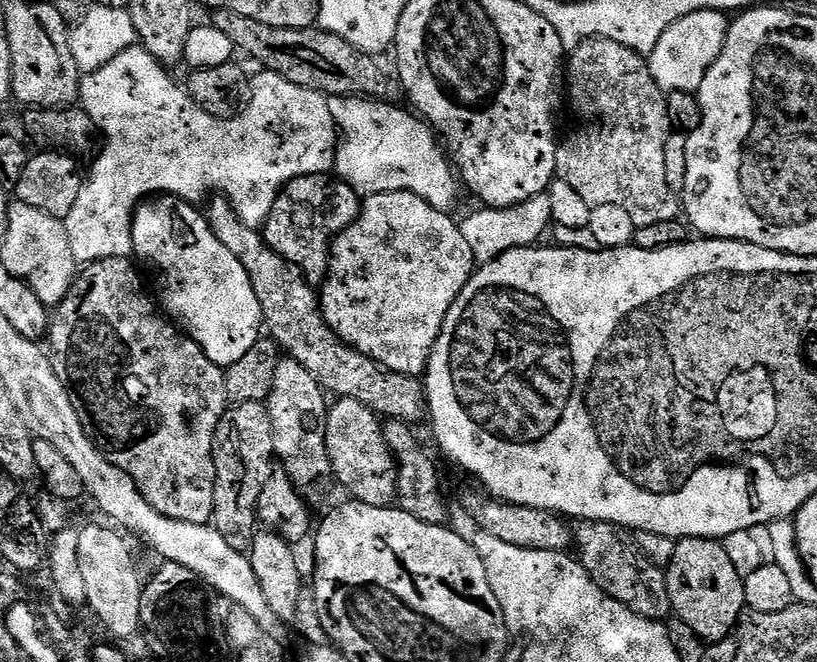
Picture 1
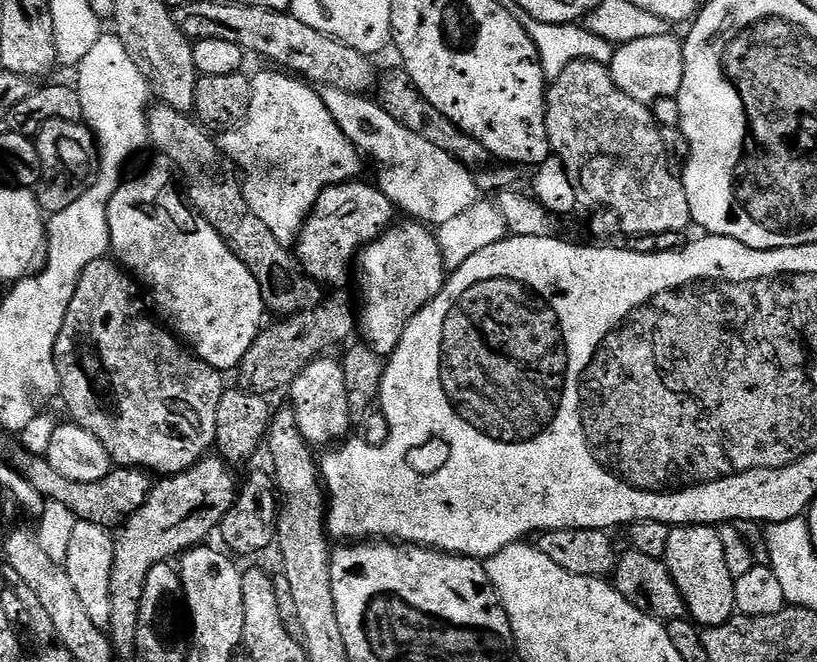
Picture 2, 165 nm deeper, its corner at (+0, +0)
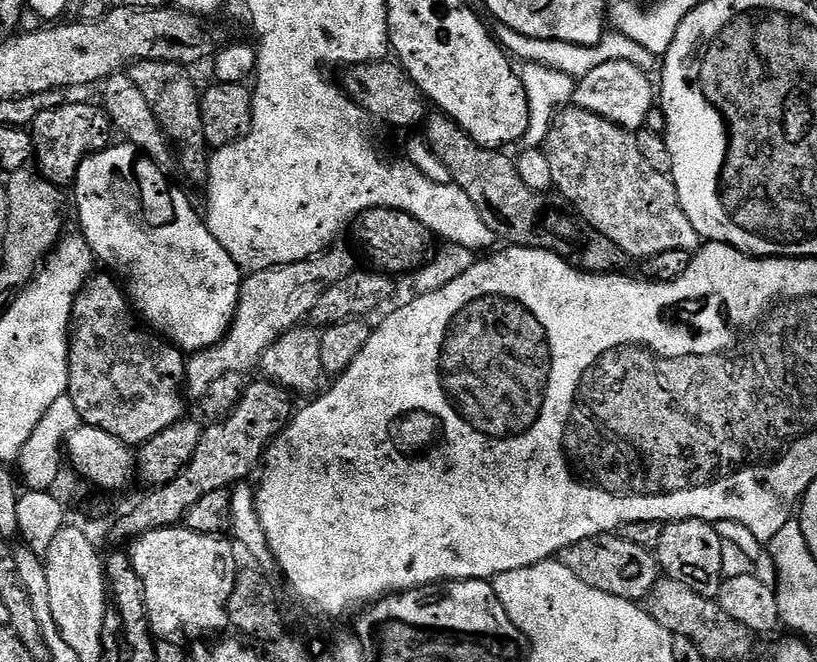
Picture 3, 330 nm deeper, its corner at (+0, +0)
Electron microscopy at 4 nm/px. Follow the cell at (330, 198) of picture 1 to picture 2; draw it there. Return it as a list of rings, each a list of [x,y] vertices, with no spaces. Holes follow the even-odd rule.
[[[354,179],[347,184],[335,184],[322,190],[316,205],[301,225],[294,245],[295,259],[298,264],[300,260],[299,267],[309,281],[329,284],[332,290],[343,289],[347,280],[349,283],[360,249],[391,228],[398,216],[396,205],[386,198],[375,183],[360,183],[359,179]]]

